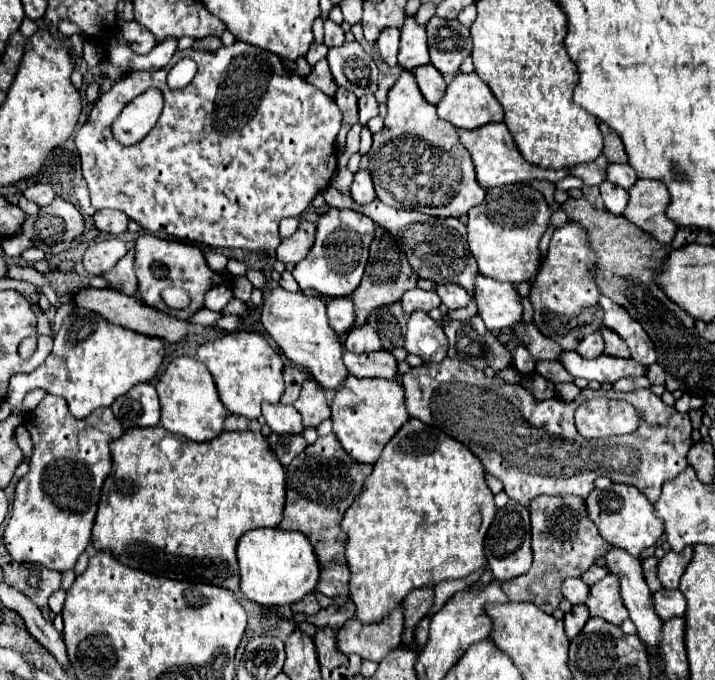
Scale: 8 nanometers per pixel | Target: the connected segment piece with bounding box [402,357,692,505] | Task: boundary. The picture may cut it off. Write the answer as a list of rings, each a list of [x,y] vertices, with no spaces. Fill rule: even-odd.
[[[446,357],[446,361],[438,365],[420,365],[410,369],[402,377],[402,387],[406,391],[406,409],[408,415],[426,423],[426,425],[438,425],[448,437],[454,437],[462,445],[466,445],[484,465],[486,473],[498,477],[504,485],[504,491],[510,499],[518,501],[520,505],[530,505],[540,495],[576,495],[586,499],[588,493],[594,489],[596,477],[604,475],[610,477],[614,483],[626,483],[636,485],[650,503],[656,503],[660,497],[662,483],[668,479],[674,479],[678,473],[686,469],[686,453],[692,445],[692,425],[688,415],[678,413],[674,407],[668,407],[658,395],[654,395],[650,389],[634,389],[628,393],[622,391],[592,391],[582,389],[580,395],[574,401],[560,401],[558,397],[552,397],[548,401],[536,401],[524,387],[518,383],[506,383],[498,377],[486,377],[484,371],[474,369],[472,365],[466,365],[466,361],[454,361]],[[594,397],[606,397],[606,399],[620,399],[630,403],[640,413],[640,427],[634,433],[628,435],[612,435],[602,439],[586,439],[578,433],[574,427],[574,411],[588,399]]]

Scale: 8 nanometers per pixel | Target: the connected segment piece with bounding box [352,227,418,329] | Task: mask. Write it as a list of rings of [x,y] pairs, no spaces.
[[[376,227],[376,237],[370,245],[370,259],[368,259],[362,283],[352,293],[352,303],[354,303],[354,311],[356,311],[356,323],[352,329],[366,325],[366,321],[374,309],[400,301],[400,297],[408,289],[416,287],[416,281],[418,281],[418,275],[410,269],[406,257],[402,257],[402,251],[398,249],[398,245],[394,245],[394,241],[390,241],[386,237],[386,233],[382,233],[382,229]]]

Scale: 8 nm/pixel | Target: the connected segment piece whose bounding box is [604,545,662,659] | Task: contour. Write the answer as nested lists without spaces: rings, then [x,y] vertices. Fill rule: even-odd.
[[[608,545],[608,551],[606,551],[604,559],[606,559],[608,571],[620,577],[620,595],[622,595],[624,607],[626,607],[628,613],[630,613],[630,619],[634,621],[634,625],[636,625],[636,629],[638,629],[638,637],[640,637],[642,643],[648,647],[648,651],[652,651],[652,653],[660,659],[660,655],[658,655],[658,641],[660,641],[662,621],[660,621],[660,617],[654,613],[654,607],[650,605],[650,589],[648,589],[648,585],[646,585],[646,581],[644,581],[642,567],[640,567],[640,559],[638,559],[638,557],[630,557],[630,553],[626,553],[624,549],[614,547],[614,545]]]

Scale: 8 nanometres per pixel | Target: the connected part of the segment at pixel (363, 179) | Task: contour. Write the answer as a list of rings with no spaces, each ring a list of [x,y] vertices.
[[[364,169],[364,171],[358,171],[354,175],[354,183],[352,183],[352,199],[360,205],[364,203],[370,203],[376,193],[374,193],[374,187],[372,187],[372,179],[370,179],[370,173]]]

